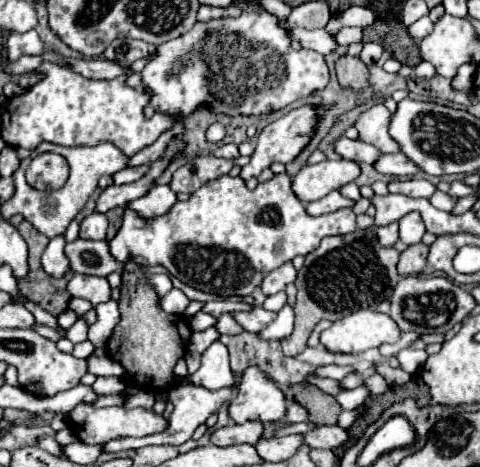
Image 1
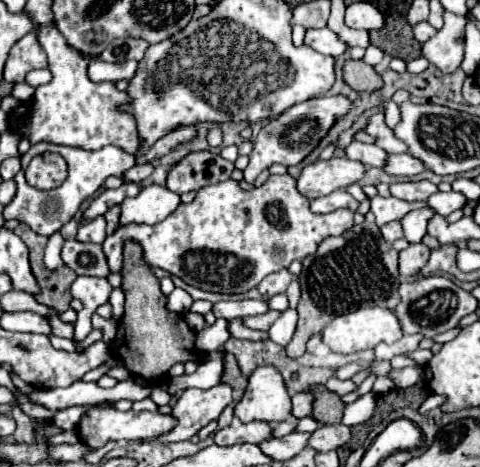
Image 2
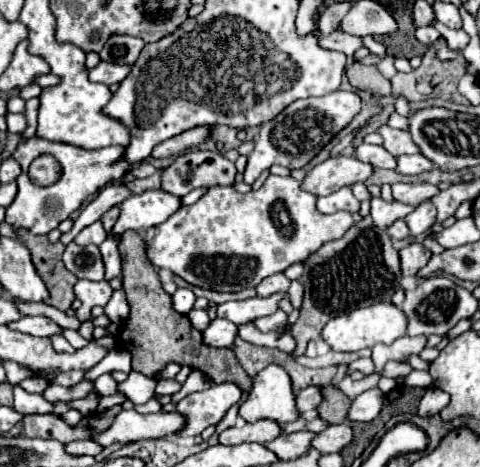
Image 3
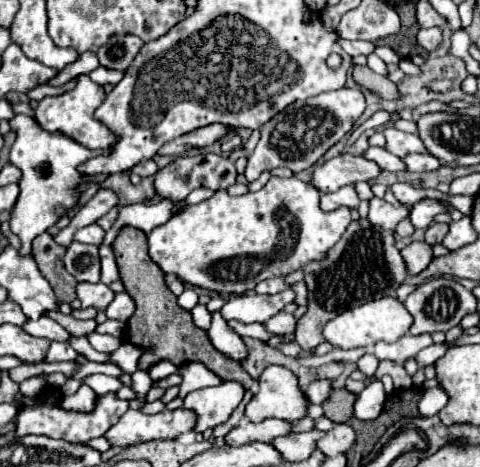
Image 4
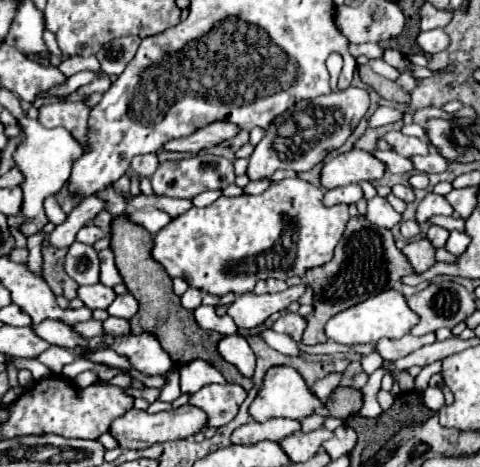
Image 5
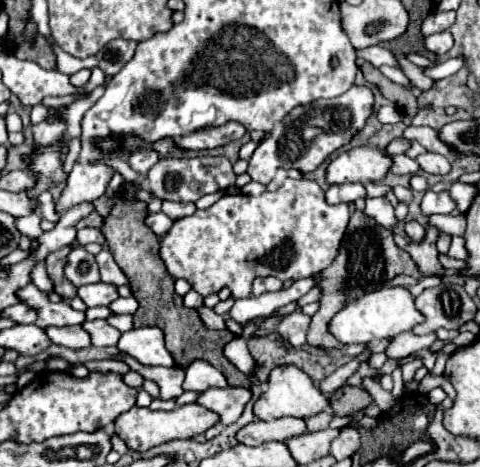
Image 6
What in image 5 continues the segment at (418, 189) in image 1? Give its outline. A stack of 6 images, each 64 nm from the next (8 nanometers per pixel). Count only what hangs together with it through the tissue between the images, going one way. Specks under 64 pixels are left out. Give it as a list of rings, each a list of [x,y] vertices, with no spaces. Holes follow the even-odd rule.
[[[396,184],[396,186],[392,186],[392,194],[394,194],[396,198],[404,200],[406,204],[414,200],[414,190],[412,190],[410,186],[402,186],[402,184]]]

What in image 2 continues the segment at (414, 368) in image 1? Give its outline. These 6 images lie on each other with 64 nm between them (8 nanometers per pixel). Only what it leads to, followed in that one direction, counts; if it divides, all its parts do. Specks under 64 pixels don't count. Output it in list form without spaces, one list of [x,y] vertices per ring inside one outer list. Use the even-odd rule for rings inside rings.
[[[418,349],[406,354],[406,356],[414,361],[414,367],[422,368],[426,365],[426,362],[432,358],[432,351],[429,349]]]

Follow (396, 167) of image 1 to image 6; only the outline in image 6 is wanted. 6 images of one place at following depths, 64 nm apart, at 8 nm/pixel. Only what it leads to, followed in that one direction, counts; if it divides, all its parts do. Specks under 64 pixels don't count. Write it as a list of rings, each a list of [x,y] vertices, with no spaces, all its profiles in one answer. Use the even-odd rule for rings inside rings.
[[[426,152],[422,156],[416,158],[420,168],[424,172],[430,172],[430,174],[448,174],[450,172],[450,164],[448,164],[448,158],[442,156],[442,154],[434,154],[434,152]]]

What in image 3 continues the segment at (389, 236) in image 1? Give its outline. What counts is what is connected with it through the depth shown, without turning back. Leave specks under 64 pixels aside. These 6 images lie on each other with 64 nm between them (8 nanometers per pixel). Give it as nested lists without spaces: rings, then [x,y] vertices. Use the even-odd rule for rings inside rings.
[[[396,220],[390,228],[388,228],[388,234],[392,236],[392,240],[402,240],[406,238],[410,232],[408,232],[408,224],[404,224],[404,220]]]

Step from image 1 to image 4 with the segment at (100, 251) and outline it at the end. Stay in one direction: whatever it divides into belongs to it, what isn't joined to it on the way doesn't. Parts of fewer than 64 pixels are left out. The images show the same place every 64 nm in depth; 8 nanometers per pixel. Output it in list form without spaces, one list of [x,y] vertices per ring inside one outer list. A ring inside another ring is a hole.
[[[72,242],[66,250],[66,270],[78,282],[98,282],[100,280],[100,256],[98,246]]]

